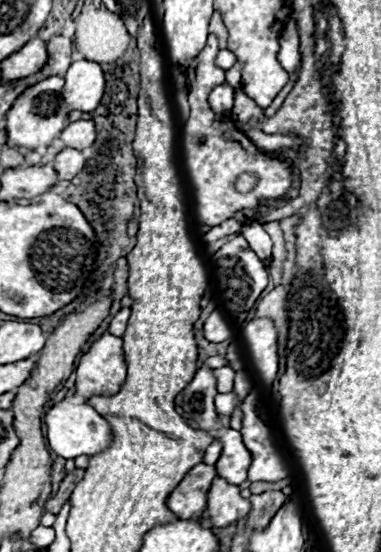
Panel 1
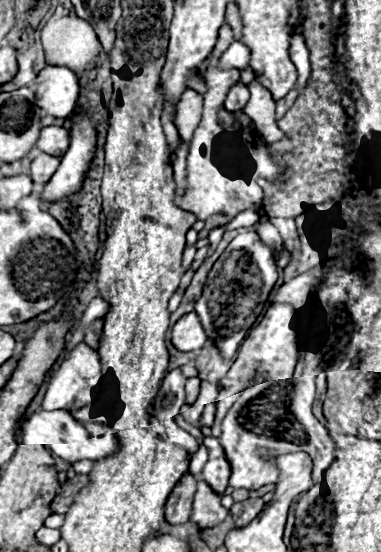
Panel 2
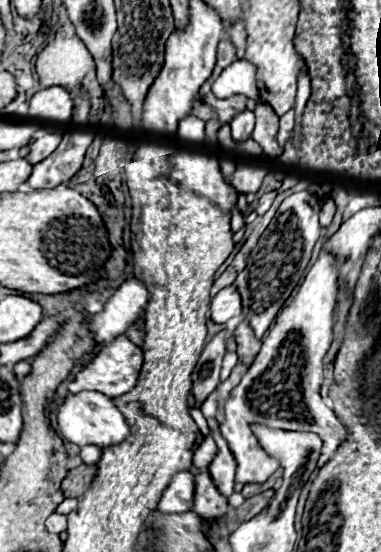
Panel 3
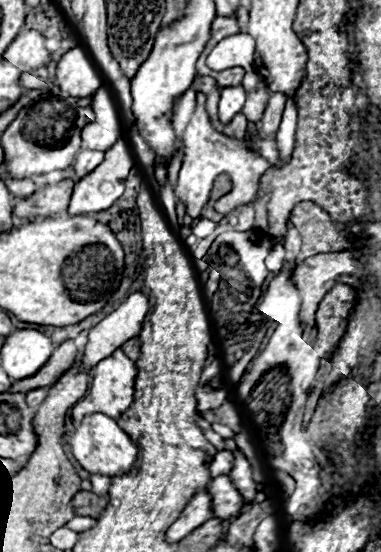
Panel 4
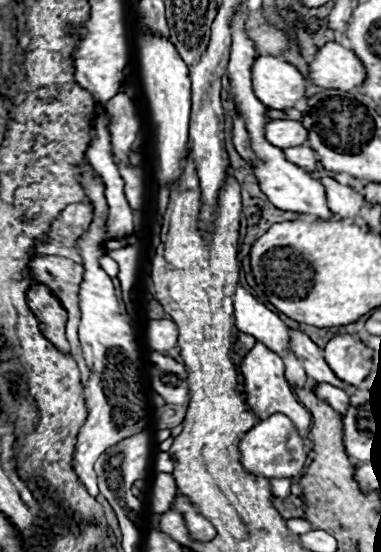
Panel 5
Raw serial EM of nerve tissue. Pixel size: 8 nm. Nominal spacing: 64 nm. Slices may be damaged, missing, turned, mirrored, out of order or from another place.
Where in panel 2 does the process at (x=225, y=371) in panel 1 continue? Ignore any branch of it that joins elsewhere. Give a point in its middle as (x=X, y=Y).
(x=193, y=386)

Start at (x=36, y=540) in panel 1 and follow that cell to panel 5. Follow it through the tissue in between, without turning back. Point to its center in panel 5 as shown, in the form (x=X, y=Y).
(x=319, y=541)

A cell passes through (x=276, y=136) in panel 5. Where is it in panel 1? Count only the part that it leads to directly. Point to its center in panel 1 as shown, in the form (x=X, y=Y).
(x=79, y=135)

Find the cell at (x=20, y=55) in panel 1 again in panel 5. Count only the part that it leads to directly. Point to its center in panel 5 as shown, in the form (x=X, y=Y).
(x=337, y=68)

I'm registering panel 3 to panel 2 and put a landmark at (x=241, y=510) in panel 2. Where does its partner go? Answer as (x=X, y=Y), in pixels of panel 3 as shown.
(x=248, y=509)

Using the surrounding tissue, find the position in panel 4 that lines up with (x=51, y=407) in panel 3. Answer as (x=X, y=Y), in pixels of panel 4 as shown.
(x=57, y=432)

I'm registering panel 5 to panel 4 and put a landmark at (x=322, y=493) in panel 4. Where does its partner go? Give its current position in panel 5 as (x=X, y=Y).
(x=76, y=477)

